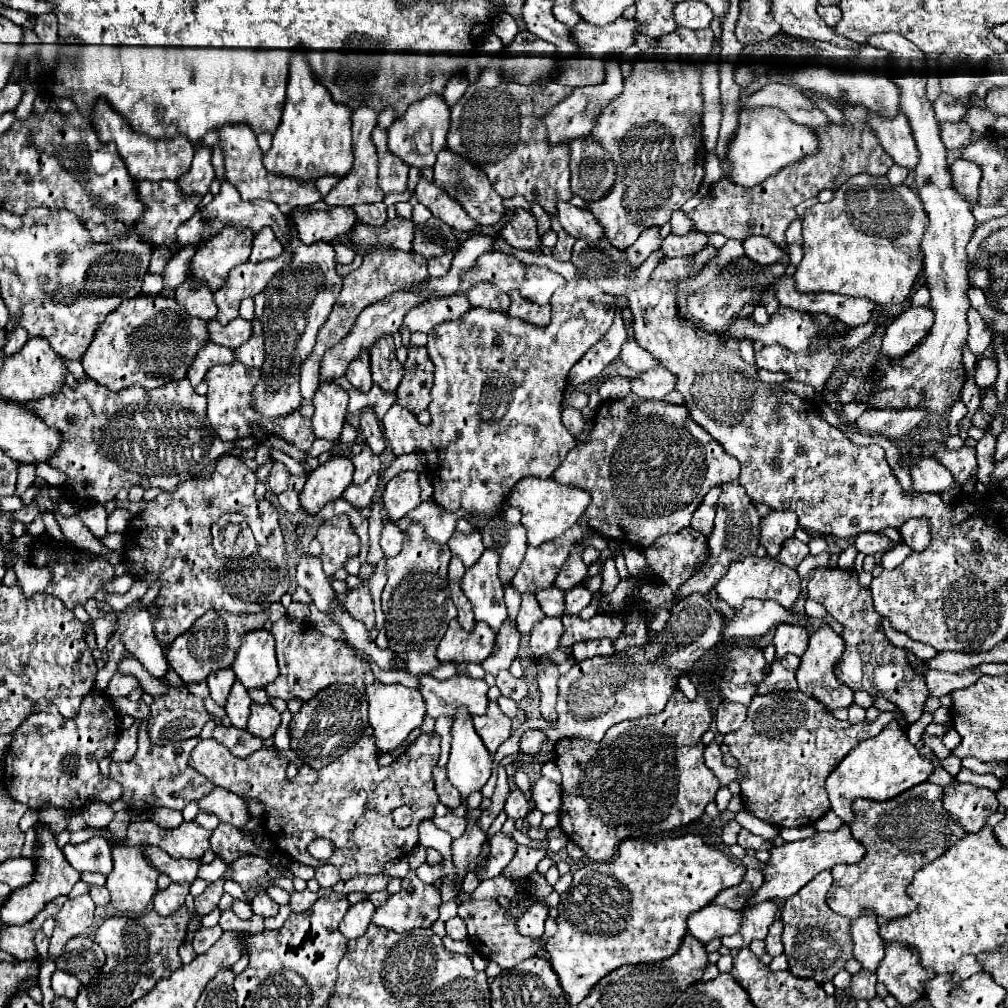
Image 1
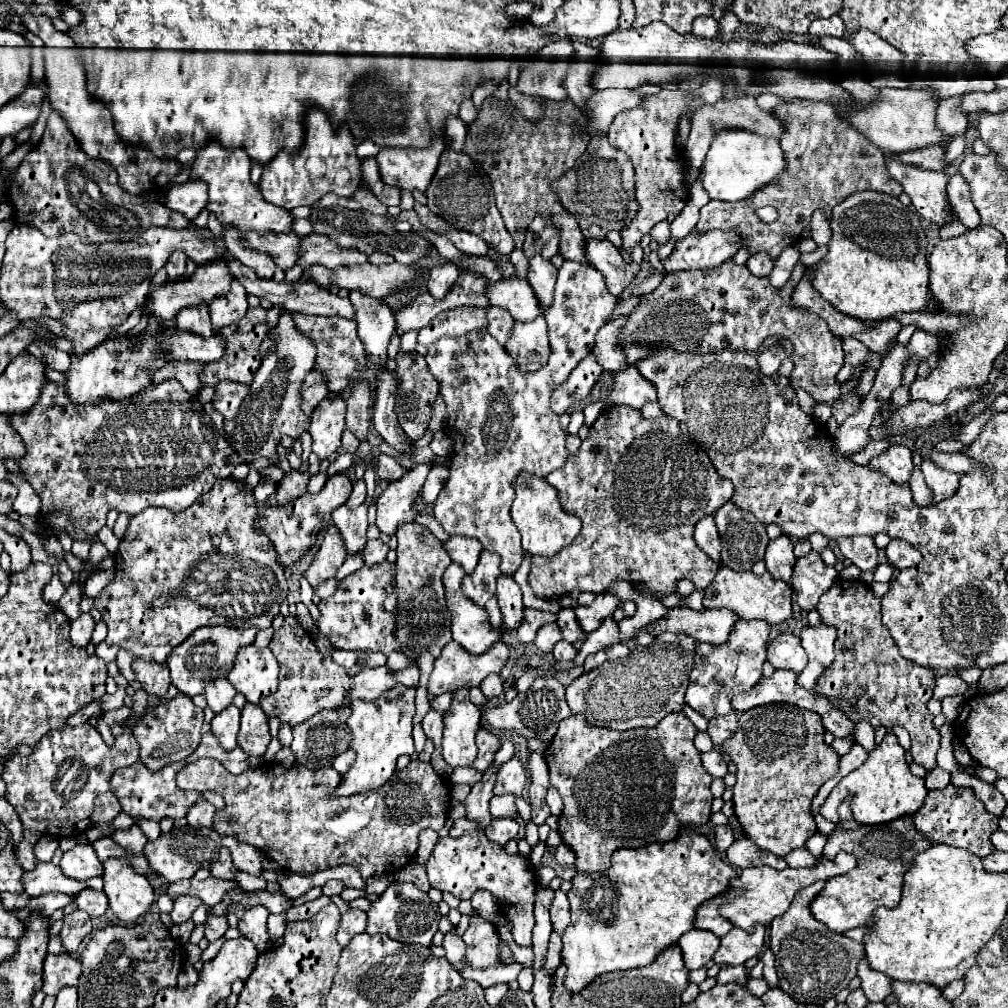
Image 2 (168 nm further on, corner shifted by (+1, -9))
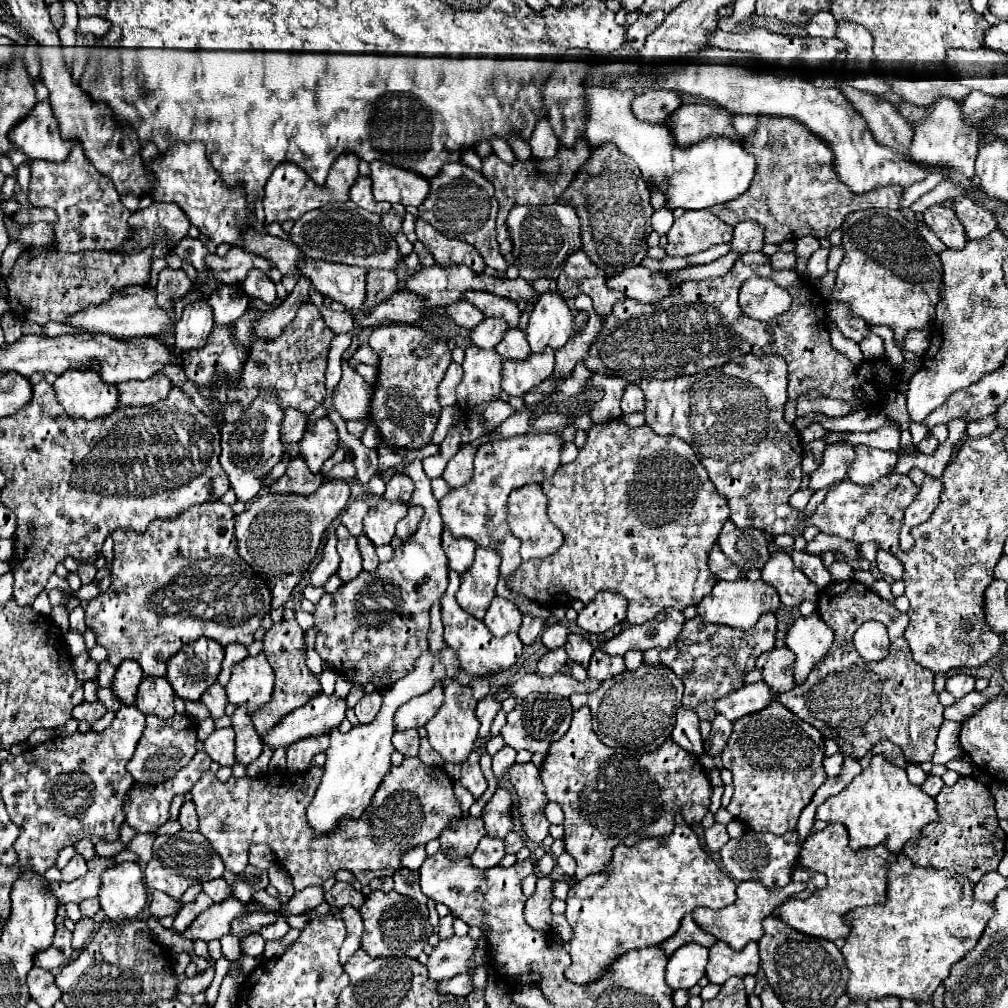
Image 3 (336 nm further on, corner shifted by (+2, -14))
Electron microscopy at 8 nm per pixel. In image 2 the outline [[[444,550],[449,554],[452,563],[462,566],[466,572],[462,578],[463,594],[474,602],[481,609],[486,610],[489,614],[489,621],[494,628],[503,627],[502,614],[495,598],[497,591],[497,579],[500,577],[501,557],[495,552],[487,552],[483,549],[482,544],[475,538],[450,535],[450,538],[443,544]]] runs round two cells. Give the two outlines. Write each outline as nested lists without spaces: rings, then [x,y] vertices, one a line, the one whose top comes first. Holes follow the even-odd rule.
[[[450,535],[443,547],[452,559],[452,563],[462,566],[466,574],[473,572],[483,549],[477,539],[457,535]]]
[[[482,549],[473,572],[462,578],[463,594],[481,609],[489,614],[489,621],[494,628],[503,627],[502,614],[495,598],[497,591],[497,579],[500,577],[501,557],[495,552],[487,552]]]

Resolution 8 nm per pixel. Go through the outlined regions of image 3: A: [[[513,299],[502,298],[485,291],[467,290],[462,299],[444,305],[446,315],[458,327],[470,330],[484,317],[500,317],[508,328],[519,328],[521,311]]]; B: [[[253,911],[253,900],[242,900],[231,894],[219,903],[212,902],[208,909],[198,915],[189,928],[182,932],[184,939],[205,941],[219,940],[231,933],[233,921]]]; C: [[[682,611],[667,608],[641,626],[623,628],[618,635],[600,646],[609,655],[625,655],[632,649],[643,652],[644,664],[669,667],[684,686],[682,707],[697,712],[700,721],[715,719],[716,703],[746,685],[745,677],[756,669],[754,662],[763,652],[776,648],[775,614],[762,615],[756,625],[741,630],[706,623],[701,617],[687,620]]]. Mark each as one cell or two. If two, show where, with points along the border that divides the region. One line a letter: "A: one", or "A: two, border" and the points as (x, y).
A: two, border (462, 299), (466, 298), (486, 316)
B: one
C: two, border (686, 621), (679, 633), (679, 639), (674, 645), (665, 648), (654, 647), (643, 652)

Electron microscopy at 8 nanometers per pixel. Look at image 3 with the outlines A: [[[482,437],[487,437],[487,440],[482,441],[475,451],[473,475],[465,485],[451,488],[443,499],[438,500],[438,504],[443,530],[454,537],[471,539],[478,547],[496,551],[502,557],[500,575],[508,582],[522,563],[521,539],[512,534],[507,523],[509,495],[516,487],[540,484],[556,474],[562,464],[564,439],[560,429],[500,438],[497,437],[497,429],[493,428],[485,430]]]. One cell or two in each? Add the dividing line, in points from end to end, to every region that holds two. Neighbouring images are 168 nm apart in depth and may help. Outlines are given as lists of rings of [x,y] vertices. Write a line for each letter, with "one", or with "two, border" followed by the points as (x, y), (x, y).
A: one

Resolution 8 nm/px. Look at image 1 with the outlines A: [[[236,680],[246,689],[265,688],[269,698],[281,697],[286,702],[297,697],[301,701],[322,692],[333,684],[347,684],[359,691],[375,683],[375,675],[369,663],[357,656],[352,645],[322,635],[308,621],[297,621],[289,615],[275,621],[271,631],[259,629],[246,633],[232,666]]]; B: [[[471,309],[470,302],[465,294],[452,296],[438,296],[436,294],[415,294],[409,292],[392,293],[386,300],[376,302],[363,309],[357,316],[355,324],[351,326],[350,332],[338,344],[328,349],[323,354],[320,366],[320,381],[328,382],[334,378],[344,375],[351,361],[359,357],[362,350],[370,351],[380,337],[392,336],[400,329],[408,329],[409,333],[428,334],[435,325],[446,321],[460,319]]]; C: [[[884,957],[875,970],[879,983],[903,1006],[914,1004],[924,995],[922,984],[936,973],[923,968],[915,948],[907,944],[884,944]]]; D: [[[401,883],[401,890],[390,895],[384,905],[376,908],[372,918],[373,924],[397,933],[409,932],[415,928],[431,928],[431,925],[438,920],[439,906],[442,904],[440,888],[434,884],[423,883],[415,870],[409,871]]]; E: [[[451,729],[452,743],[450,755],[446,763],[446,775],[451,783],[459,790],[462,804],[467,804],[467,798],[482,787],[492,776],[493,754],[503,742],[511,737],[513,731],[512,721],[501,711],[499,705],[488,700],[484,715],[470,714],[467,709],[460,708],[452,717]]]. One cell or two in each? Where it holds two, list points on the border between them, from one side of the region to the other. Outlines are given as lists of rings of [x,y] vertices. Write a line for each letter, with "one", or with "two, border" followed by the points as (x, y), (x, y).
A: two, border (270, 631), (274, 641), (275, 657), (279, 671), (274, 679), (264, 687)
B: two, border (437, 295), (415, 305), (403, 317), (400, 328)
C: one
D: one
E: two, border (471, 714), (471, 724), (474, 731), (482, 740), (482, 743), (493, 752)

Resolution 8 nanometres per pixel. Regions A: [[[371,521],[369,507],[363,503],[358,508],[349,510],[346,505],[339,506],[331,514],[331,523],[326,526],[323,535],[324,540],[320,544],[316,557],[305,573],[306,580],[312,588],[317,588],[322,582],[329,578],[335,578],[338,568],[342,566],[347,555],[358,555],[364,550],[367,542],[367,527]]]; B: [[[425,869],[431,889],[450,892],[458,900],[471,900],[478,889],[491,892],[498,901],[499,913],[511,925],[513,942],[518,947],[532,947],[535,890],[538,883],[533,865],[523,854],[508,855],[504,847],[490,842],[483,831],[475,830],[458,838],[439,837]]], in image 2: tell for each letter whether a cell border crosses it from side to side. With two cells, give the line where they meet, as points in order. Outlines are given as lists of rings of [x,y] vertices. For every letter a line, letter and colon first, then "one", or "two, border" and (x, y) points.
A: two, border (330, 523), (339, 532), (347, 554)
B: one

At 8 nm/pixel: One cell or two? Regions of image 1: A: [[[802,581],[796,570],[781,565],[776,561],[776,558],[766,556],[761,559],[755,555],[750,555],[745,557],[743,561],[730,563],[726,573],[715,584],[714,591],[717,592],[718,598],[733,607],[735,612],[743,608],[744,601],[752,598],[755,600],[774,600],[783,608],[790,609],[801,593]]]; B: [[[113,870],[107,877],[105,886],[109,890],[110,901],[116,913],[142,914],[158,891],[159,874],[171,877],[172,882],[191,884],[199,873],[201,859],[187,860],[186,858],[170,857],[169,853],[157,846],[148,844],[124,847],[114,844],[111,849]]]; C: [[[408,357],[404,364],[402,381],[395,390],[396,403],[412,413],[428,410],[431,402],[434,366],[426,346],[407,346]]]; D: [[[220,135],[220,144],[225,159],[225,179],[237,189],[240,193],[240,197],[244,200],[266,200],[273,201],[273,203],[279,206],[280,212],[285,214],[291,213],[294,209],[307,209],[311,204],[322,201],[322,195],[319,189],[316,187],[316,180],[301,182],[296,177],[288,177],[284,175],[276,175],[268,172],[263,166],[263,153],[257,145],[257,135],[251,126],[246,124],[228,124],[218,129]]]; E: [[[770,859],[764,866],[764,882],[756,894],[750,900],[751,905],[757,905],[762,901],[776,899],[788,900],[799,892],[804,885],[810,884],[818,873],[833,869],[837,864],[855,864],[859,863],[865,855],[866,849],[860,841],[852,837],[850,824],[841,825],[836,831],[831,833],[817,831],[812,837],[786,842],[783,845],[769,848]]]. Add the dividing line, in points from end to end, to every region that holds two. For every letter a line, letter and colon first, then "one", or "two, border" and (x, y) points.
A: one
B: two, border (147, 845), (143, 850), (143, 854), (160, 873)
C: one
D: one
E: one

